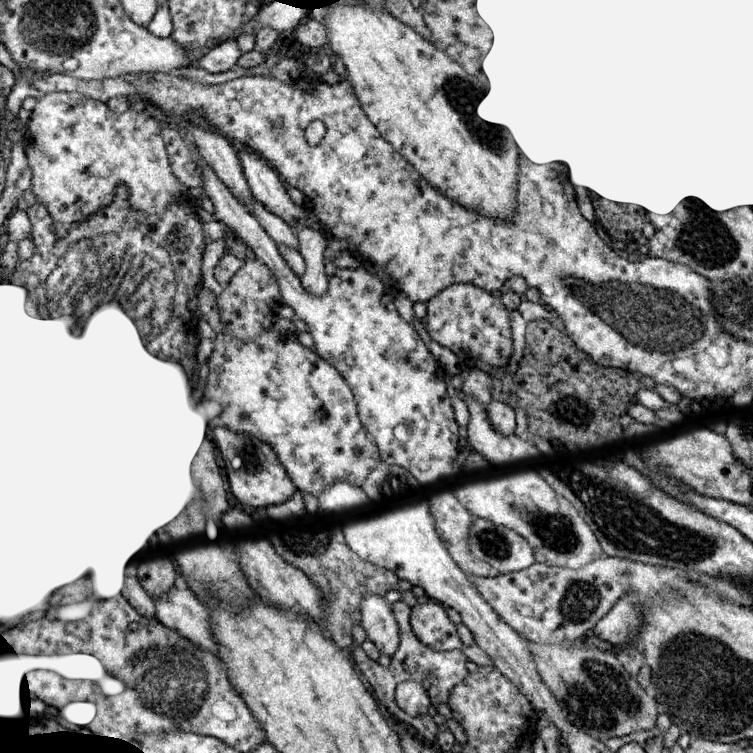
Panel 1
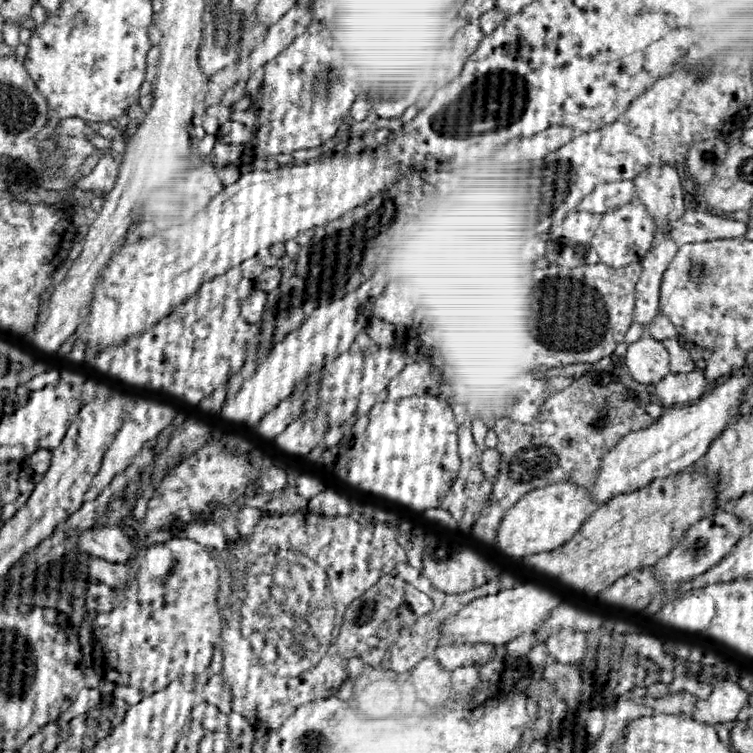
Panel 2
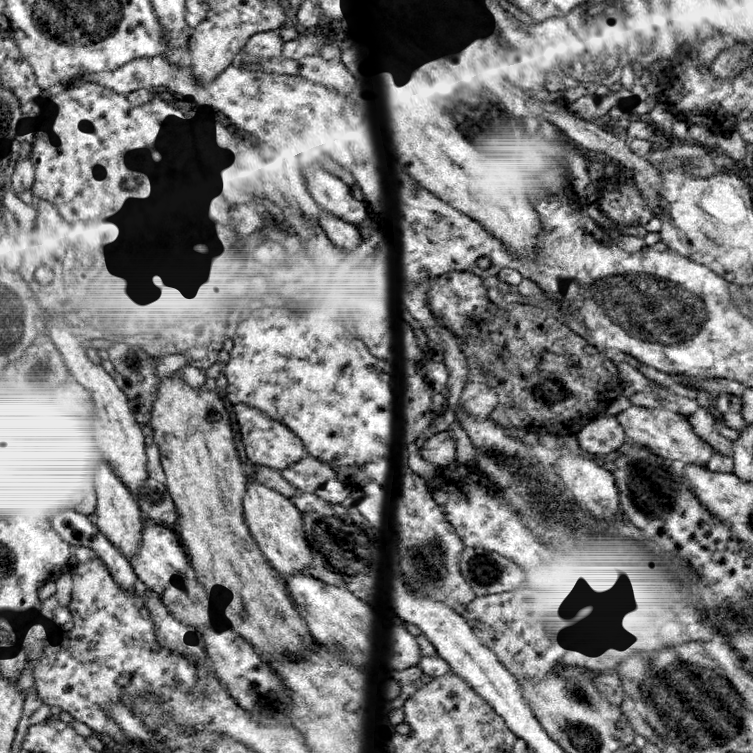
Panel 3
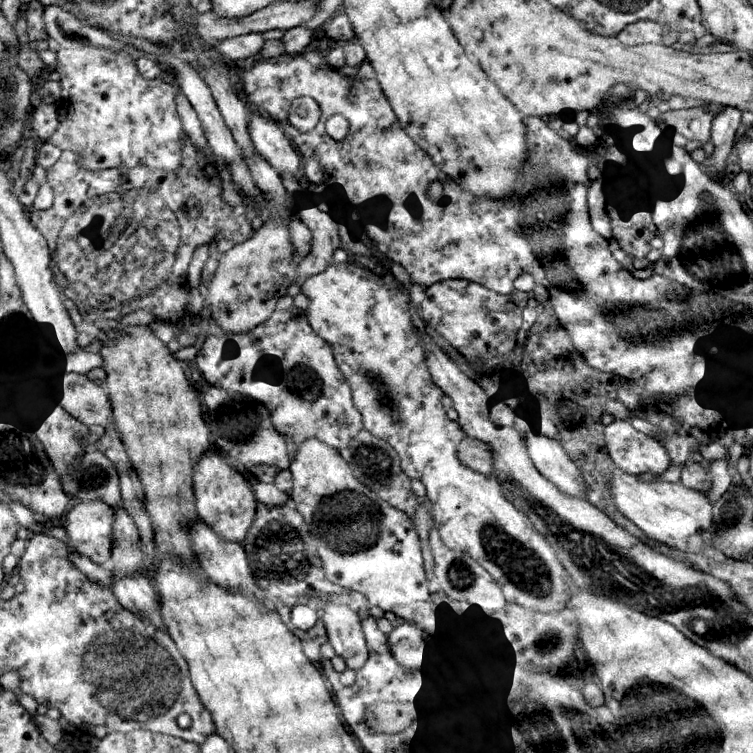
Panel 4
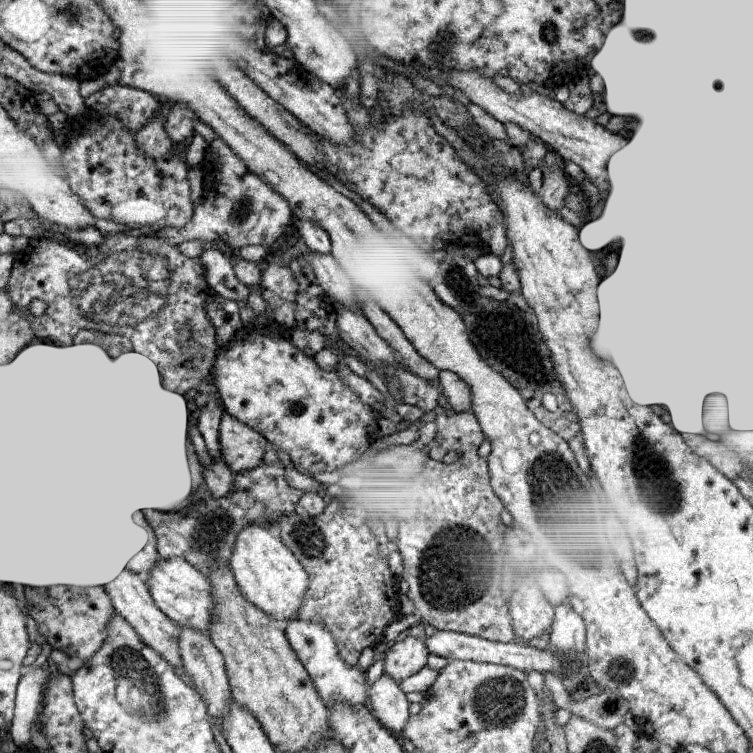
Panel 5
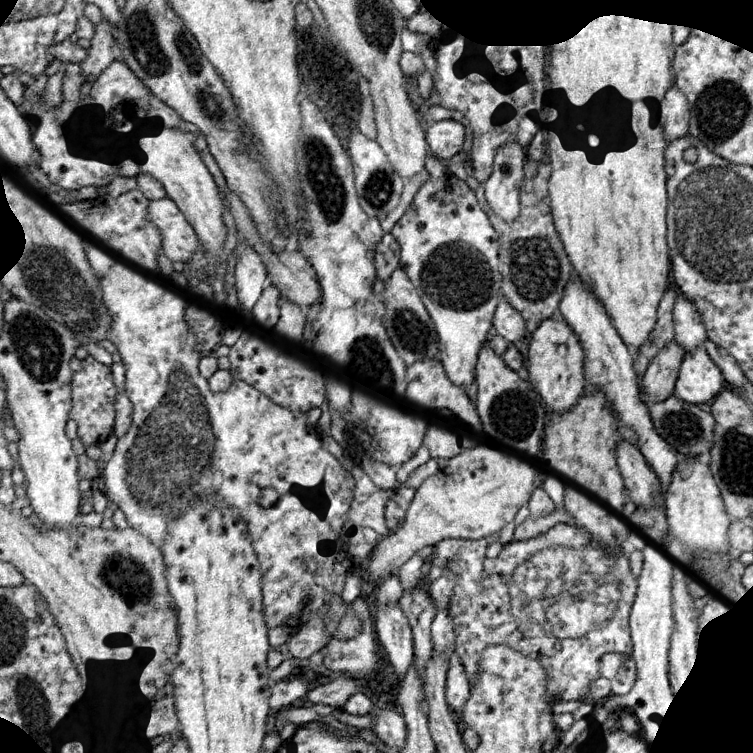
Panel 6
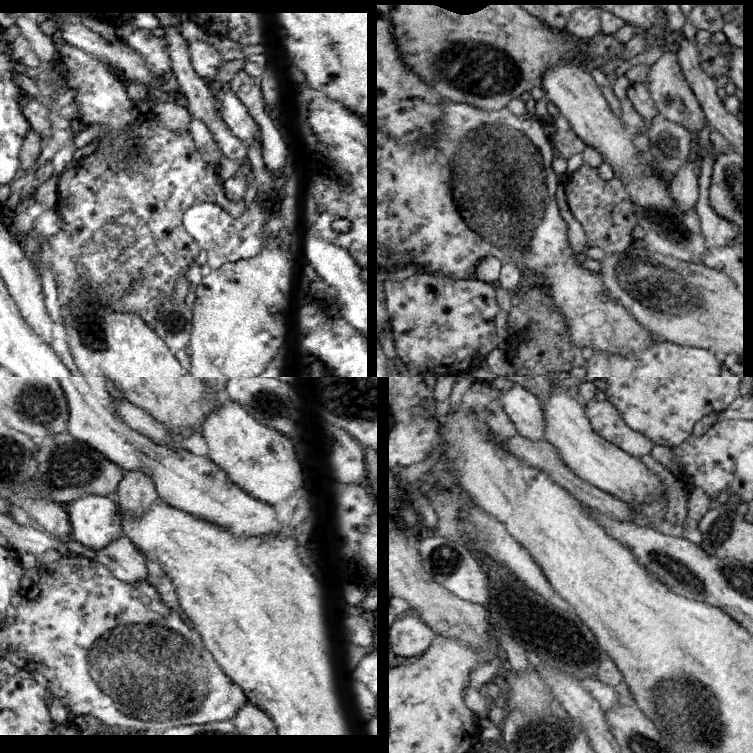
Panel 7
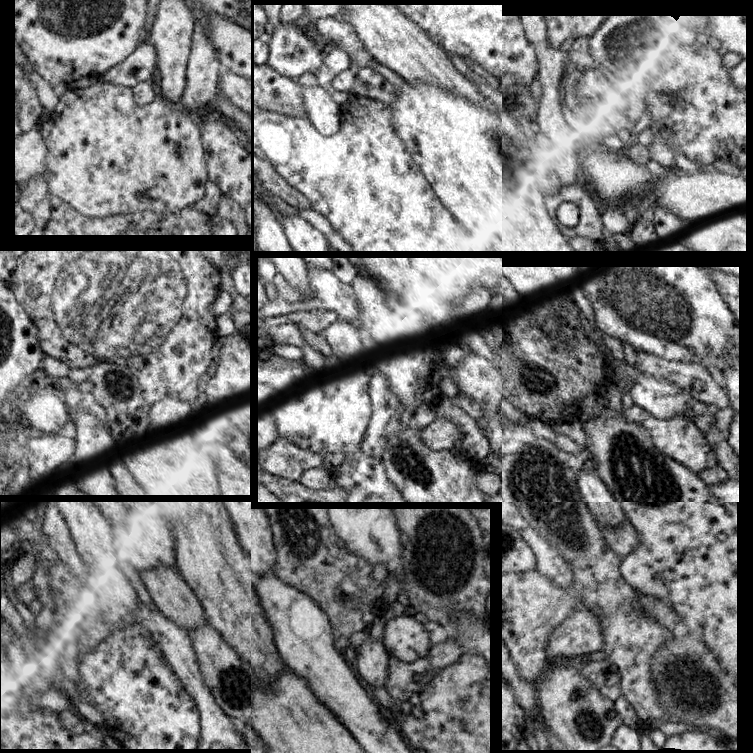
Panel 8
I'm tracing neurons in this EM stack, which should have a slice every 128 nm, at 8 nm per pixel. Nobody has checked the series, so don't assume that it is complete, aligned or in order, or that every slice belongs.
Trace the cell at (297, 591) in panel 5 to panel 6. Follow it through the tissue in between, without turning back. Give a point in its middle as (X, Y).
(554, 361)

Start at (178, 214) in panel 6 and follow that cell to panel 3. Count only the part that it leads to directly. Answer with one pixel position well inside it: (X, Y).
(669, 436)

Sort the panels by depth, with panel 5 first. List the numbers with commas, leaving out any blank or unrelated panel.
5, 2, 8, 3, 1, 4, 6, 7

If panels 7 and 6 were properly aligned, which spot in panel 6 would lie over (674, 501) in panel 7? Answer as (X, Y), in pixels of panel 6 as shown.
(164, 146)

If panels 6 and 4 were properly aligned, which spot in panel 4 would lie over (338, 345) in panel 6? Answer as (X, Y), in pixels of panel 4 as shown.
(422, 419)

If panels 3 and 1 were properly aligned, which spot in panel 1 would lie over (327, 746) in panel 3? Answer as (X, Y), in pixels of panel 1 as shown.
(292, 736)

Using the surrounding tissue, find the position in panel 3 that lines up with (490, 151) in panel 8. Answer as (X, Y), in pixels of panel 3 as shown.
(466, 121)

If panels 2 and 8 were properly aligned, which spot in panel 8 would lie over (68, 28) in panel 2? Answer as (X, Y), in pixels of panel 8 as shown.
(731, 82)

